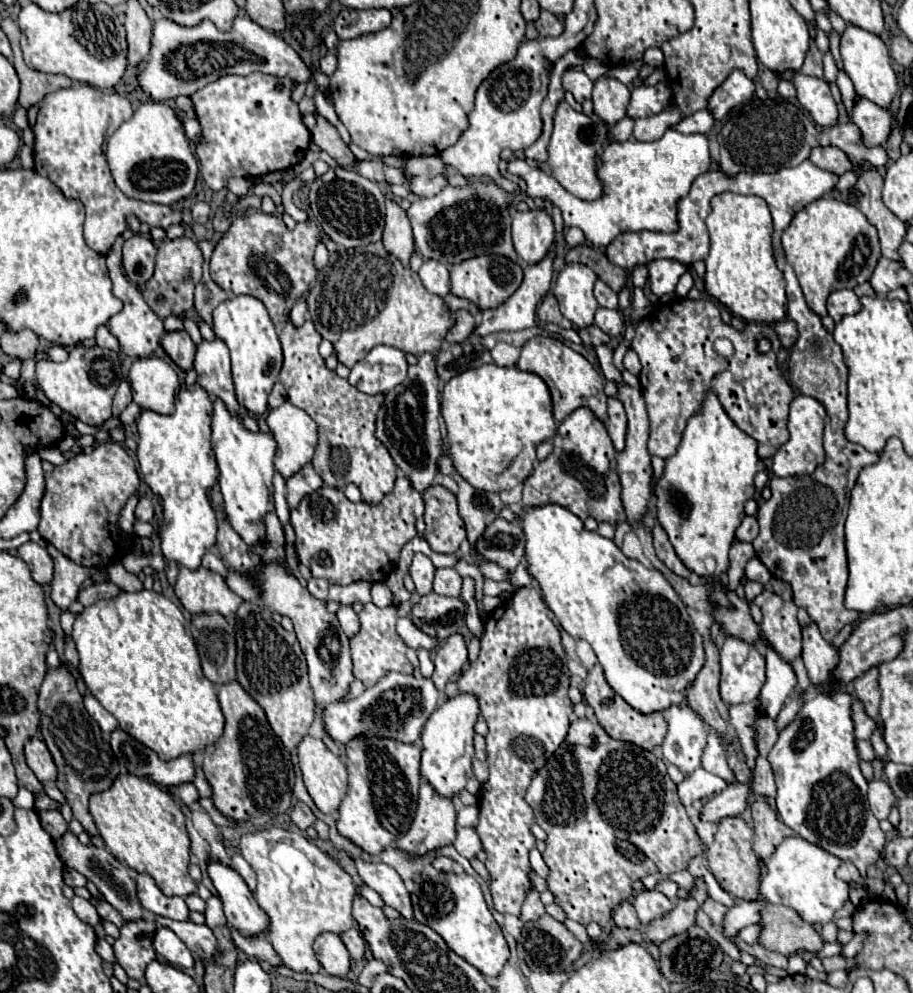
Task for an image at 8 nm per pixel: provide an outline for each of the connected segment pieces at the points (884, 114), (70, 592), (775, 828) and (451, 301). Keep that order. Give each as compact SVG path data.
M865 98L853 108L853 122L861 128L863 142L867 142L867 146L877 146L877 144L885 142L891 132L889 110L877 106L875 102L865 100Z
M47 544L47 552L53 560L53 580L51 580L51 600L61 608L69 608L69 604L77 598L79 586L95 572L95 568L75 566L67 556L63 556L55 546Z
M755 798L751 804L753 814L753 832L755 832L755 854L761 862L761 876L765 874L765 860L775 852L775 848L789 836L797 836L791 828L787 828L769 802L765 798Z
M448 294L447 297L444 297L444 300L445 300L445 305L450 311L466 309L472 314L476 314L480 311L479 308L471 301L467 299L458 298L452 294Z

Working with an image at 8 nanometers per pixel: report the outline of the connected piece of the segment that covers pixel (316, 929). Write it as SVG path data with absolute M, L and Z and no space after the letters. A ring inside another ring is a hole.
M267 828L257 832L247 832L241 836L241 854L251 864L257 874L255 900L271 918L271 930L267 930L267 938L283 958L285 966L295 972L319 972L321 964L313 952L313 942L321 932L345 932L353 926L351 904L355 896L353 878L325 852L321 852L313 842L309 842L303 834L295 834L283 828Z

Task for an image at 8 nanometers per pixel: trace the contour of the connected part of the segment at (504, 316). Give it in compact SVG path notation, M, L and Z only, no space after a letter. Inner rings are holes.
M551 246L551 250L547 252L547 256L537 262L537 264L531 264L525 268L525 278L521 282L521 286L517 288L517 292L505 300L503 304L499 304L497 308L491 308L491 310L485 310L485 318L483 322L475 328L475 334L479 336L487 336L491 332L499 332L499 330L523 330L523 328L531 328L531 326L537 326L537 318L533 316L533 308L537 308L539 300L549 292L549 286L551 286L551 276L553 276L553 256L555 256L555 246Z

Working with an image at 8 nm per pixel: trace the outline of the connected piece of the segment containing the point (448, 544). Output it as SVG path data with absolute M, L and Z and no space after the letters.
M431 484L423 492L425 502L425 540L431 550L441 554L453 554L467 538L463 520L457 512L457 498L441 484Z

